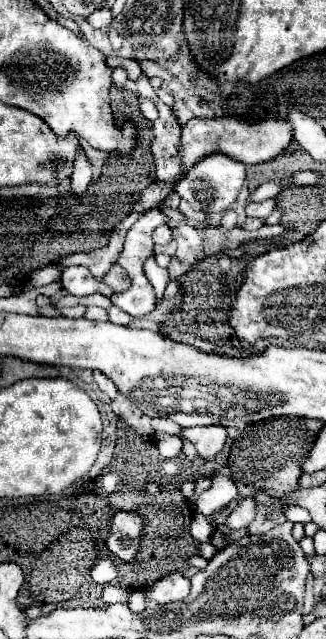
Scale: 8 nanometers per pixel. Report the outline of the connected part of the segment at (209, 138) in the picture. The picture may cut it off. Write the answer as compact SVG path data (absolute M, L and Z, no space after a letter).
M221 117L221 119L191 119L181 129L181 147L179 155L183 159L183 175L197 159L209 155L211 151L221 151L225 155L231 155L233 159L241 163L265 163L275 159L281 151L289 147L289 143L295 139L295 131L287 121L281 119L265 119L257 125L249 125L239 117Z

